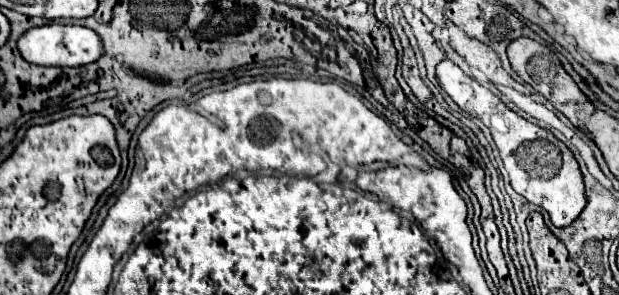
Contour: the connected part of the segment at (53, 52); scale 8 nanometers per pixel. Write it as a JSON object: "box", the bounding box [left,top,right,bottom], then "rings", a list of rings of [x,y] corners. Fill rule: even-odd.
{"box":[18,24,104,66],"rings":[[[46,24],[40,28],[30,28],[20,40],[18,50],[24,60],[38,66],[86,66],[96,62],[104,54],[104,42],[98,32],[86,26],[60,26]],[[62,32],[62,34],[56,34]]]}

